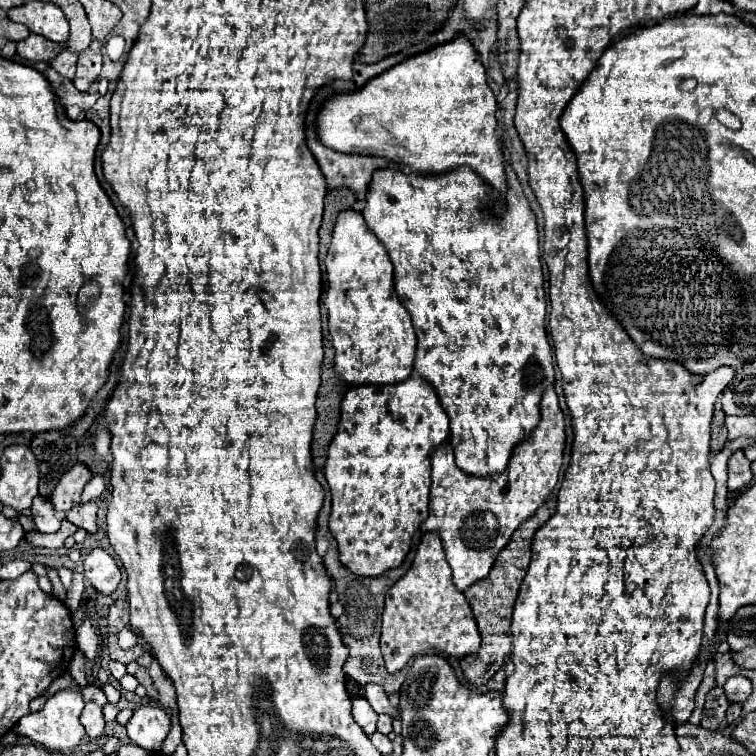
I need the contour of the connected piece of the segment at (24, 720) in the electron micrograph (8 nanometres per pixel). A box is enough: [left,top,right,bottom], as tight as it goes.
[15,685,85,751]

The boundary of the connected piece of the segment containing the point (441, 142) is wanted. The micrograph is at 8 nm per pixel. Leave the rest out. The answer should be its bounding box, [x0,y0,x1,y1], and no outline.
[317,35,505,191]

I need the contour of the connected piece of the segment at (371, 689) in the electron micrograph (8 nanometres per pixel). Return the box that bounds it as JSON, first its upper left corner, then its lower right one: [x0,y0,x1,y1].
[365,685,401,717]

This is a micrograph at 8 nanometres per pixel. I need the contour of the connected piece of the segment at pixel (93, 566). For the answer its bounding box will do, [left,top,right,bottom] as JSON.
[83,549,121,595]

